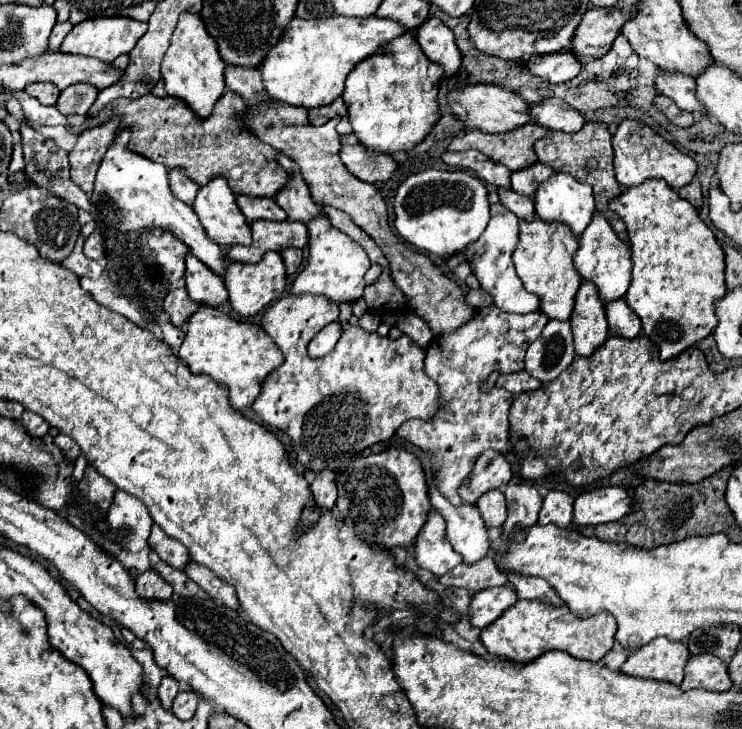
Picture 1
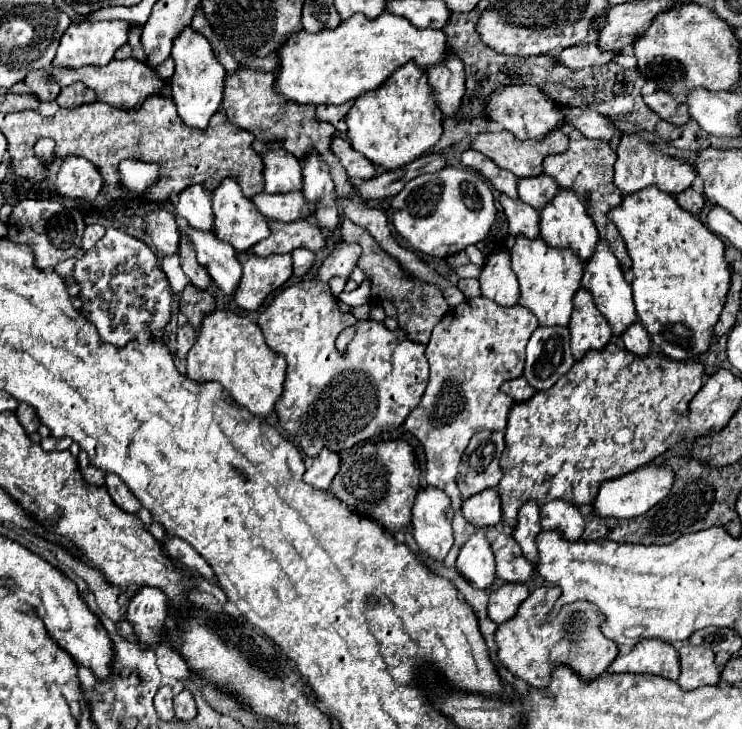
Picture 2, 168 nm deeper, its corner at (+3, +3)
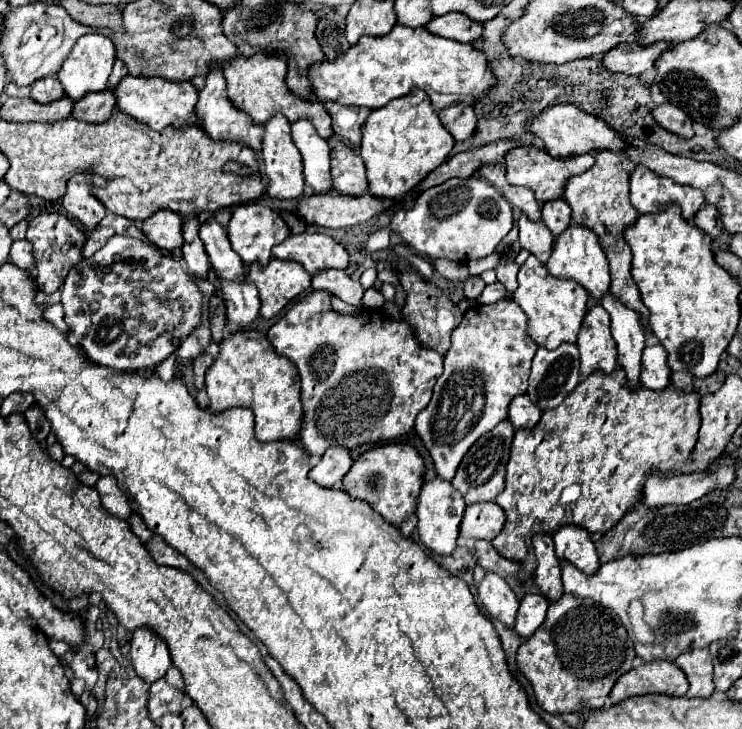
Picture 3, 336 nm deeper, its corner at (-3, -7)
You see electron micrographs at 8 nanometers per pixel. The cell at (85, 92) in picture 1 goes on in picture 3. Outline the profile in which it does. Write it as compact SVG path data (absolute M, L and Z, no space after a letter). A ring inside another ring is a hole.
M112 90L86 94L84 98L74 102L72 118L84 120L84 122L106 122L112 114L114 104L116 104L116 100L112 96Z

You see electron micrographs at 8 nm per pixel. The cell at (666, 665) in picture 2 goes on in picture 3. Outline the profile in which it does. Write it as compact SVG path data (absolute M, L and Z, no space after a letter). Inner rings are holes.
M644 662L628 674L622 674L608 696L608 704L622 702L636 694L684 696L688 680L674 662Z

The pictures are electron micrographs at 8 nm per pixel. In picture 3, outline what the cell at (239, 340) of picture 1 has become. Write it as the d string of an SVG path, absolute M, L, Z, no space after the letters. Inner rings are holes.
M238 330L220 342L218 358L206 374L206 392L212 412L222 412L230 406L250 408L260 442L292 438L300 430L302 404L298 370L288 358L278 356L268 338L258 330Z

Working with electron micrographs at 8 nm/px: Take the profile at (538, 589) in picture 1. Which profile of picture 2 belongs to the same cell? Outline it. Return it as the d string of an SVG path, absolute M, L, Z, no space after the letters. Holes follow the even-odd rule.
M492 528L486 530L486 538L488 538L494 558L496 558L496 576L504 582L528 582L534 568L522 556L518 542L514 542L512 536L500 534Z

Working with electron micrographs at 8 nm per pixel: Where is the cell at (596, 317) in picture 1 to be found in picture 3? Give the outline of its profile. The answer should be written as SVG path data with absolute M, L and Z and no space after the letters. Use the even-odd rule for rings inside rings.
M600 304L592 306L586 312L576 346L580 352L582 378L594 370L610 374L616 368L616 342L610 334L610 316Z

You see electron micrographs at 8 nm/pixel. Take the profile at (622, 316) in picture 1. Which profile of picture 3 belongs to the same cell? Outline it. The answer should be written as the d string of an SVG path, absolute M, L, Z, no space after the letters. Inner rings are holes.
M660 344L644 348L640 382L650 390L662 390L668 386L670 370L666 366L666 350Z

